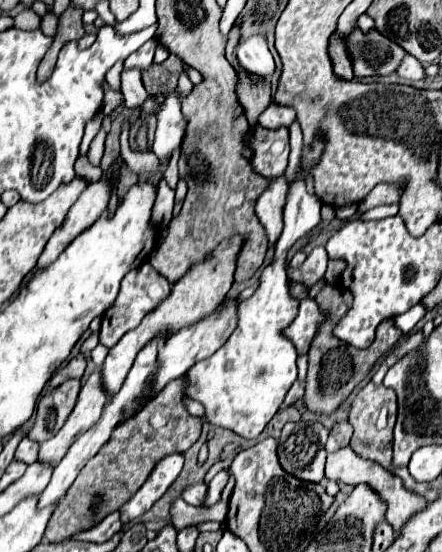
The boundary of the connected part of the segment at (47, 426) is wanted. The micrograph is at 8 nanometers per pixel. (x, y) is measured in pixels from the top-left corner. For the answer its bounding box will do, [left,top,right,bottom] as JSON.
[27,379,81,443]

